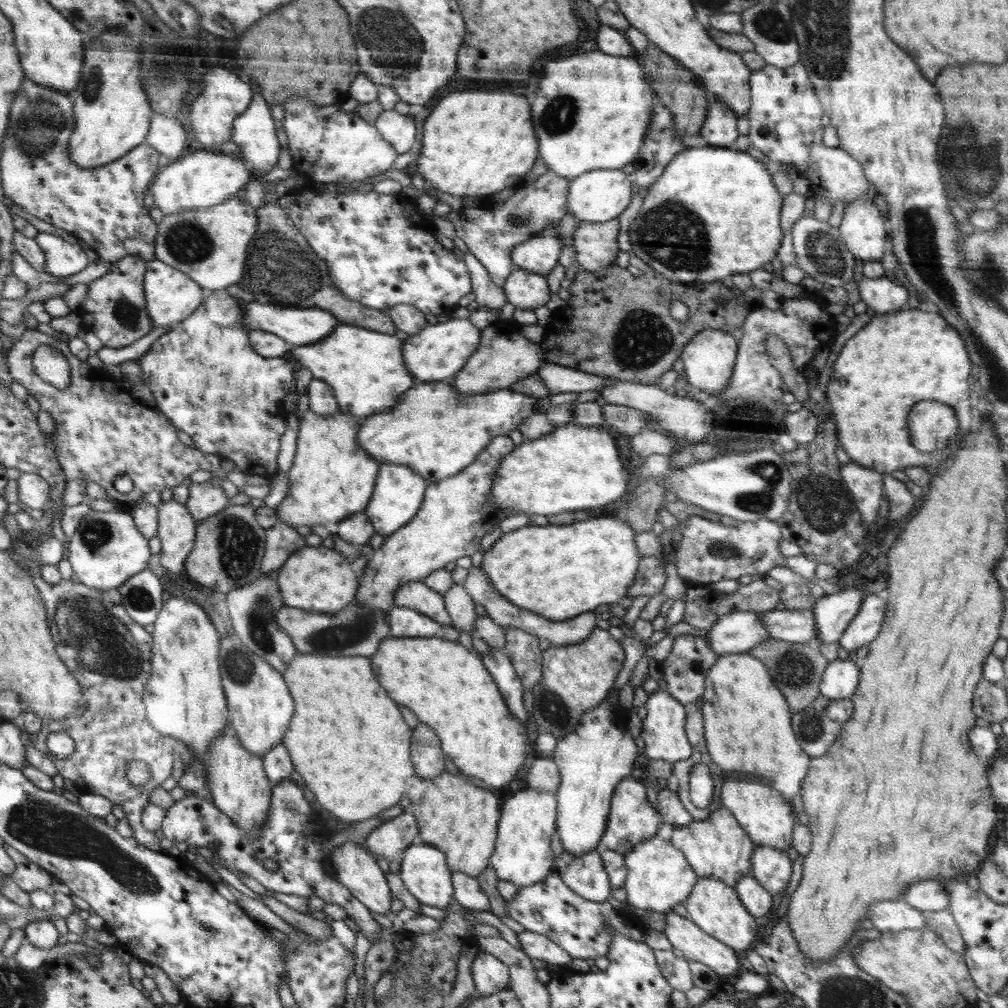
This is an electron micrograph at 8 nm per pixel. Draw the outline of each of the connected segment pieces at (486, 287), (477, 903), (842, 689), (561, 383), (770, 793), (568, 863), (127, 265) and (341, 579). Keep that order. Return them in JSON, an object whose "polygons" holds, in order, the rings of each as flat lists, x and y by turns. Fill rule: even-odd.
{"polygons":[[[470,253,465,254,466,264,469,265,469,275,473,276,473,289,476,303,480,308,501,308,506,304,503,288,497,287,490,278,482,263]],[[452,872,453,900,471,908,472,911,489,911,489,898,479,885,477,877,472,878,463,872]],[[855,658,835,659,827,664,819,684,820,695,826,698,848,699,859,683,859,667]],[[548,361,542,363,536,374,542,378,548,387,550,395,559,392,581,393,586,392,586,390,597,390,597,388,603,388,603,386,613,382,613,379,608,377,596,376]],[[732,776,724,779,720,798,723,807,732,812,756,846,768,846,785,852,792,847,793,828,798,821,791,801,786,801,776,789,763,782]],[[598,850,587,852,582,856,573,853,560,853,555,872,576,894,592,902,606,901,610,896,610,883,604,870,605,864]],[[128,255,118,262,112,263,108,272,99,279,87,284,86,298,82,302,82,310,86,314,91,314,94,318,92,322,92,334,95,334,103,346,110,348,122,348,136,342,142,336,146,336,154,328,146,311,146,298,144,294,143,280,147,269,147,262,138,255]],[[306,546,290,555,288,561,275,573,286,607,301,608,306,612,334,613,341,611,356,598,358,576,350,562,339,552,324,546]]]}

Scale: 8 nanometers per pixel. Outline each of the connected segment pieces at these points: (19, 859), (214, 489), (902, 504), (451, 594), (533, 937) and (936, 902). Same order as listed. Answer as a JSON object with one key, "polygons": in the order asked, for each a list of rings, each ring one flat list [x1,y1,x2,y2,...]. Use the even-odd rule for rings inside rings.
{"polygons":[[[2,843,2,848,10,855,15,862,14,870,8,874,9,877,27,893,33,890,49,890,53,875,41,865,34,864,29,857,24,856,9,844]],[[207,481,202,483,188,482,190,498,186,502,198,523,202,520,210,519,227,508,230,500,224,494,220,483]],[[891,474,883,475,884,496,888,501,889,521,900,520,912,512,917,500,902,481,894,479]],[[453,583,443,596,445,607,453,619,453,626,458,631,466,631,474,637,474,621,478,616,474,611,476,602,469,595,467,588]],[[525,930,518,933,517,938,520,946,522,946,522,951,531,959,537,958,538,960,544,960,548,964,562,967,571,965,573,957,561,945,553,941,550,936]],[[919,880,903,892,901,899,925,913,949,908,948,893,939,880]]]}

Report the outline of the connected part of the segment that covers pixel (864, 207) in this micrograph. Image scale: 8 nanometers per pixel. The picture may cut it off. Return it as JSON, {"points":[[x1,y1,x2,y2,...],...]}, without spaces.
{"points":[[867,194,847,204,839,233,846,248,858,256,859,263,879,260,884,256,887,235,884,217]]}

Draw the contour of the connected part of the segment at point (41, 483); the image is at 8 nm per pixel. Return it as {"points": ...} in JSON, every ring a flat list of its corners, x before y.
{"points":[[23,472,17,479,18,500,31,509,44,510,52,496,49,481,31,472]]}

